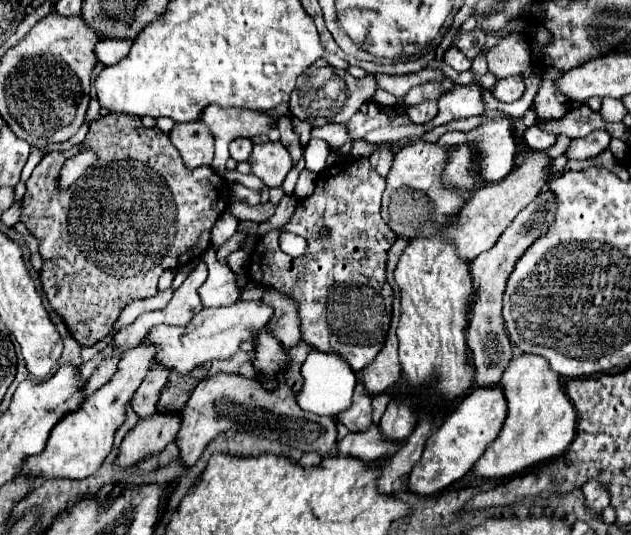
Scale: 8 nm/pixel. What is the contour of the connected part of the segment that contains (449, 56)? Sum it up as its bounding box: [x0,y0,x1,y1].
[443,44,471,72]

